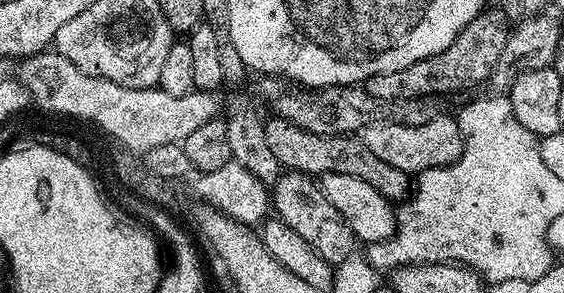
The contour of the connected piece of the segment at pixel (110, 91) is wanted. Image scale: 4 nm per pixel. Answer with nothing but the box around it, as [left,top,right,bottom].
[23,50,221,154]

